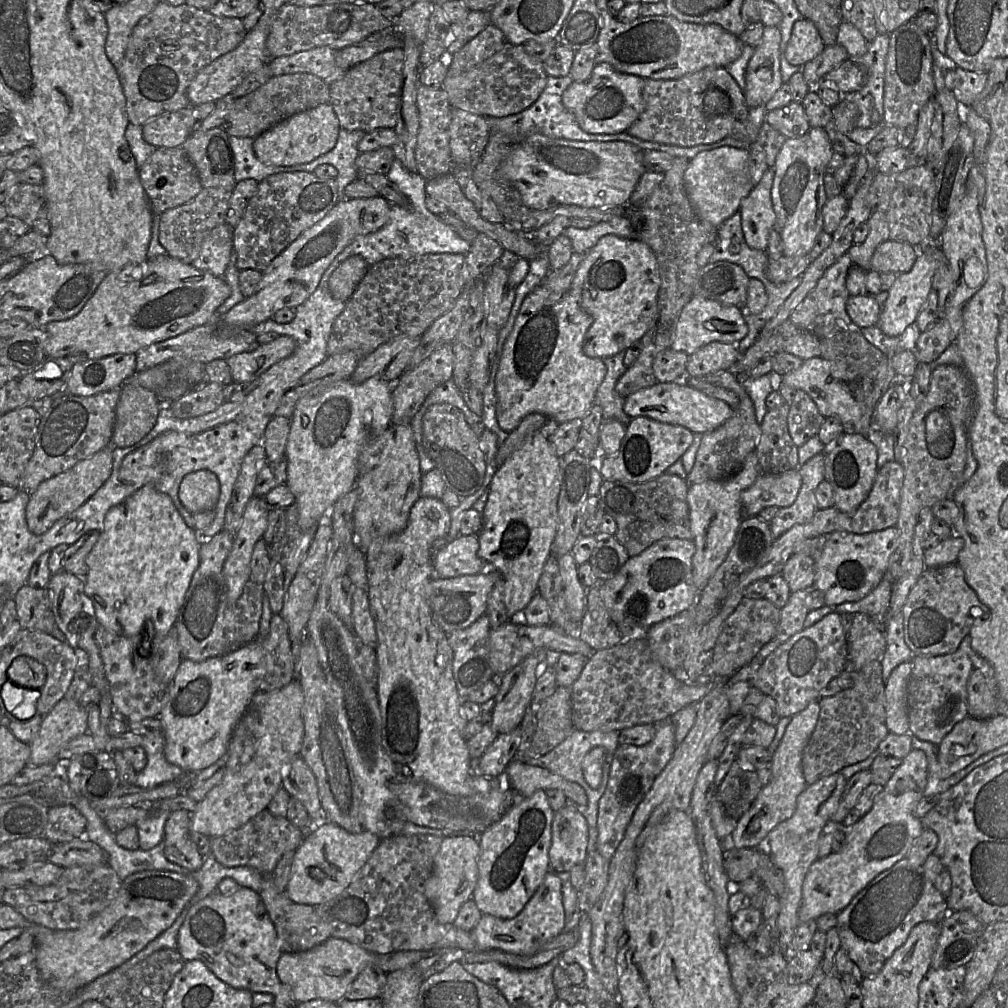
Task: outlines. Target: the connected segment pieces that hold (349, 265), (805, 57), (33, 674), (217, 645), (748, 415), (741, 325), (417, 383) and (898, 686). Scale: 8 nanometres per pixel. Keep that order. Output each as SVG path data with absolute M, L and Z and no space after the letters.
M350 256L344 260L328 280L332 297L346 302L366 274L368 267L361 256Z
M802 17L793 25L785 49L785 58L791 65L802 68L817 57L825 47L814 23Z
M29 656L13 660L7 670L8 680L23 691L11 691L14 696L29 697L31 691L40 691L46 681L47 671L42 663Z
M222 530L211 539L202 541L200 565L193 575L175 624L182 659L202 662L236 651L258 638L265 594L263 585L249 580L235 602L228 598L223 566L233 548L234 538L235 534Z
M720 370L697 378L706 379L710 384L733 391L739 397L739 404L733 409L732 416L722 425L703 434L694 466L686 477L689 485L707 480L722 480L736 474L742 468L748 454L756 451L761 436L761 425L757 422L753 401L745 390L741 379L730 370Z
M693 295L679 315L670 348L691 355L699 348L714 341L737 345L747 333L748 326L741 309L734 305L722 304L712 299Z
M451 343L436 348L417 366L407 369L392 384L393 424L408 424L425 398L453 375L454 352Z
M911 662L899 664L885 684L886 727L890 733L909 733L907 711L907 684L911 674Z

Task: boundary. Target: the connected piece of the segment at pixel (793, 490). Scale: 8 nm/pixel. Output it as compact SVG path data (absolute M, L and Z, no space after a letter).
M798 468L781 474L761 472L754 483L741 492L742 519L757 516L768 506L791 506L802 484Z

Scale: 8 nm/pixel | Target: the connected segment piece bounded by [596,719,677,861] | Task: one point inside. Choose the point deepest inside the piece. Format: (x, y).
(633, 770)

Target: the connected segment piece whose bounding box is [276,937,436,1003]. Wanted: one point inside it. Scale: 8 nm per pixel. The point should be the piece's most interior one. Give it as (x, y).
(326, 971)

